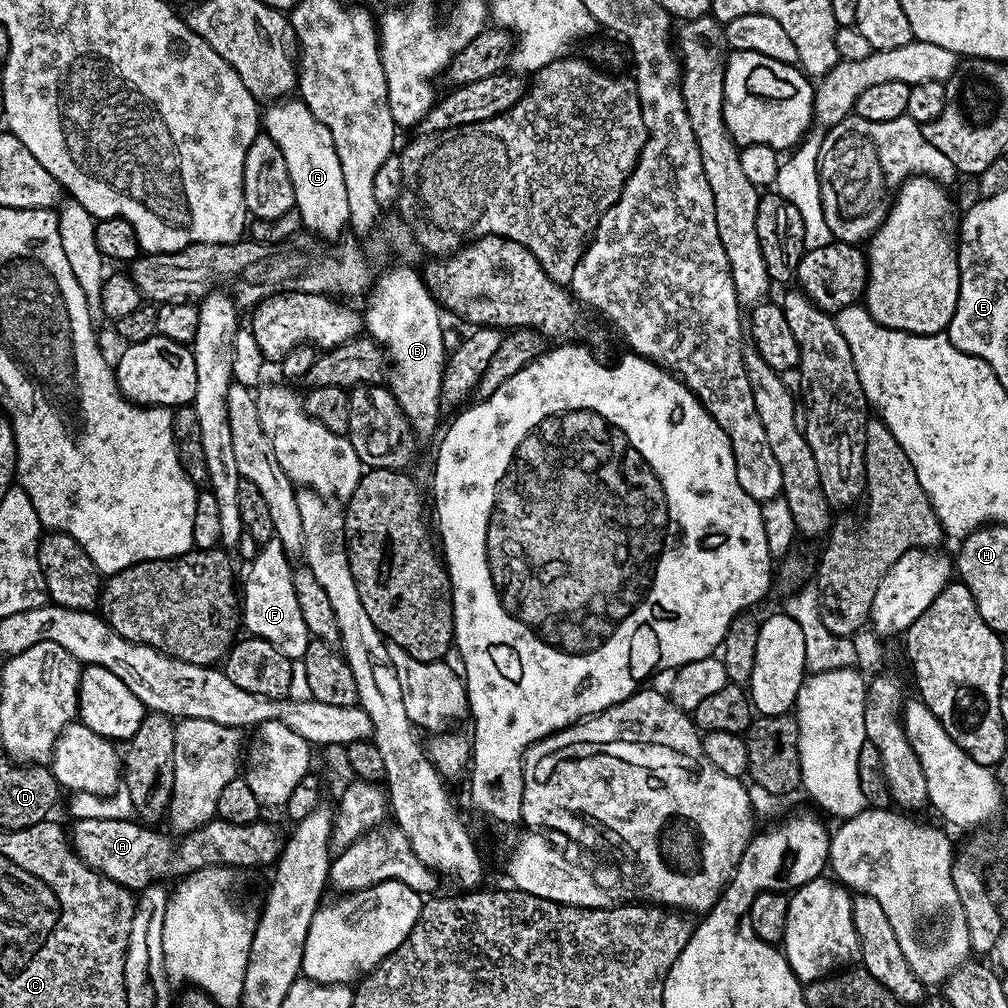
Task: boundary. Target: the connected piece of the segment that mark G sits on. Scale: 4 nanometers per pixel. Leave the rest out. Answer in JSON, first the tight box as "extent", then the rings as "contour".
{"extent":[262,98,349,242],"contour":[[[281,98],[269,103],[262,112],[262,128],[277,143],[285,158],[286,170],[289,171],[290,182],[293,183],[295,209],[301,214],[303,227],[309,233],[320,237],[321,241],[333,242],[349,227],[348,207],[346,206],[346,182],[342,182],[342,162],[338,162],[338,154],[332,145],[330,130],[310,114],[303,100],[299,98]]]}

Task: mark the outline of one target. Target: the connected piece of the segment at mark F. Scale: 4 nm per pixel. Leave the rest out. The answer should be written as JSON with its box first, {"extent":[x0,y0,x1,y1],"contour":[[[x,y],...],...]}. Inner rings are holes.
{"extent":[242,538,310,662],"contour":[[[273,538],[259,545],[256,557],[250,562],[248,577],[242,580],[242,628],[248,636],[257,636],[270,646],[282,650],[293,662],[303,661],[310,633],[294,594],[293,561],[285,552],[282,542]]]}

